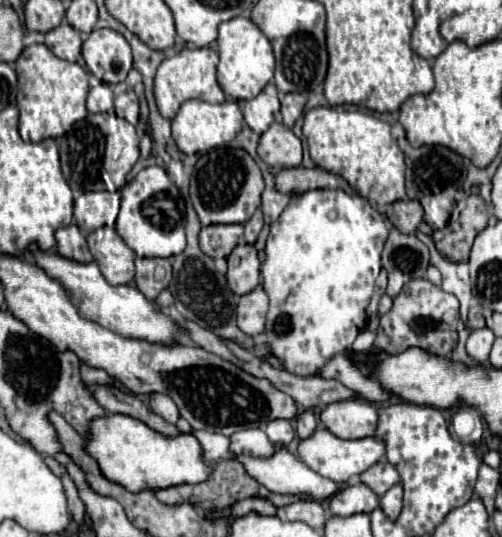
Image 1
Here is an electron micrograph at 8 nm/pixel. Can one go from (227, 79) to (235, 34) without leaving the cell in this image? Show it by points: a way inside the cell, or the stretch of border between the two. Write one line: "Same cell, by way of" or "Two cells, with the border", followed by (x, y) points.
Same cell, by way of (233, 71)

